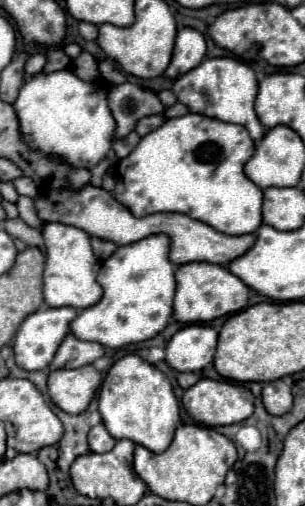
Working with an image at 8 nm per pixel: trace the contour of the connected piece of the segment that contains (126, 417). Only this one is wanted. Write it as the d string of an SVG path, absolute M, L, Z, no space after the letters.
M125 355L109 369L99 391L99 413L113 439L131 439L153 453L161 453L169 447L179 425L179 401L171 381L137 355Z

